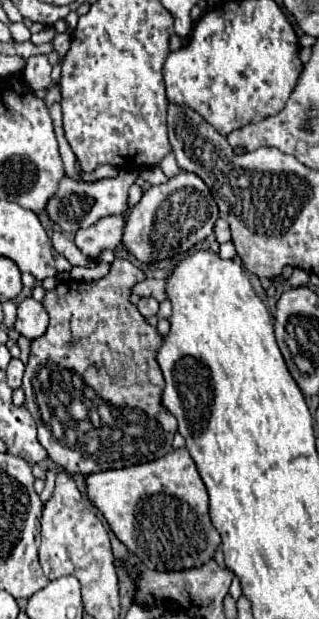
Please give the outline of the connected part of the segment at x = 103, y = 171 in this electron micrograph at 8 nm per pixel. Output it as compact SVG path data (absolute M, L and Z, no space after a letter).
M101 165L101 167L97 167L93 173L89 173L89 175L85 175L85 173L81 173L83 175L83 179L85 181L95 181L95 179L105 179L105 177L115 177L119 171L115 169L115 167L111 167L111 165Z

